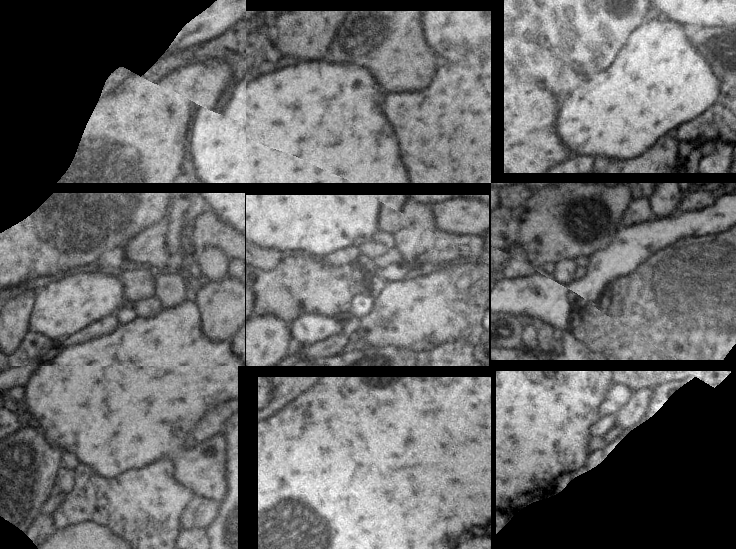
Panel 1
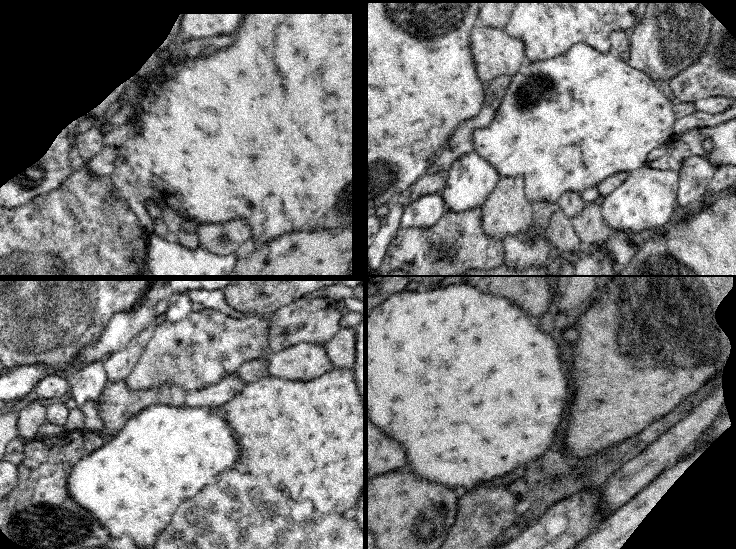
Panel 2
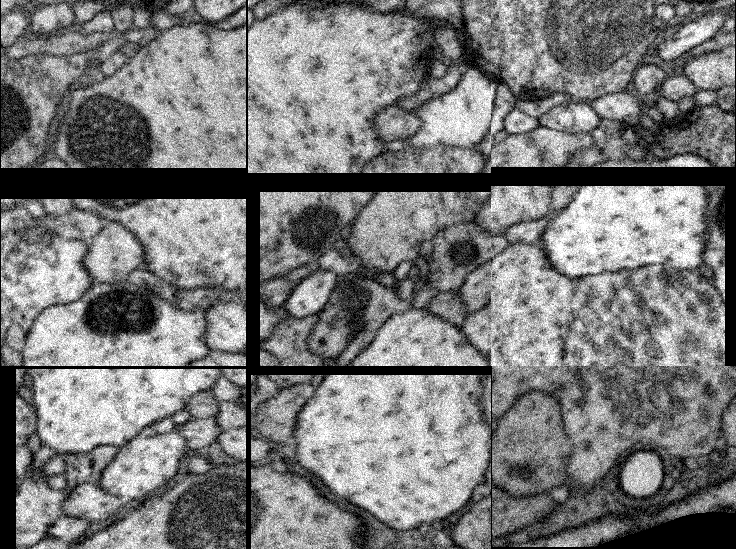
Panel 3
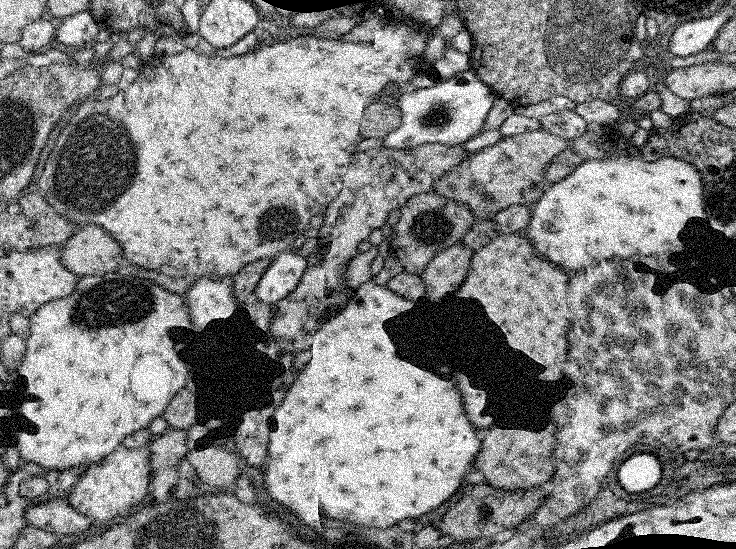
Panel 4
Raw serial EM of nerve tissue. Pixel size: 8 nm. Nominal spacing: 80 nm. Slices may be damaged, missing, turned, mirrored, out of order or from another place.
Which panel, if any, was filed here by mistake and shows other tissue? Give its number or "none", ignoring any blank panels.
none

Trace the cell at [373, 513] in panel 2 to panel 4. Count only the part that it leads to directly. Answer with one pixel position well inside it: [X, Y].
[518, 453]

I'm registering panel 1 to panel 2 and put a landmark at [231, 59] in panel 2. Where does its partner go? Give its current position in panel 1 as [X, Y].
[464, 515]

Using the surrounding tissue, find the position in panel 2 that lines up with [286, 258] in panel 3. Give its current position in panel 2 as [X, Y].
[416, 166]

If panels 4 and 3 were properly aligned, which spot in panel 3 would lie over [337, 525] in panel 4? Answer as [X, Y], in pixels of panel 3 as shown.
[352, 524]

